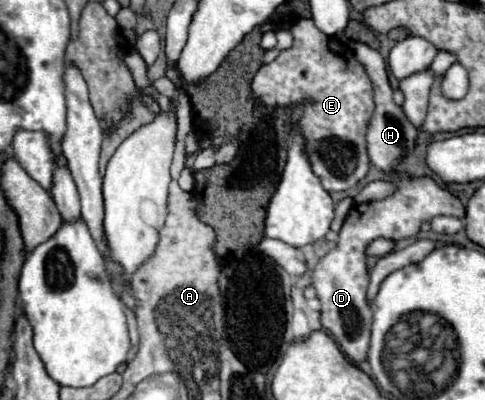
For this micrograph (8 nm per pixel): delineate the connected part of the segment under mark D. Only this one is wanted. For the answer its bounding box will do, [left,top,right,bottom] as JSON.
[313,179,465,363]

